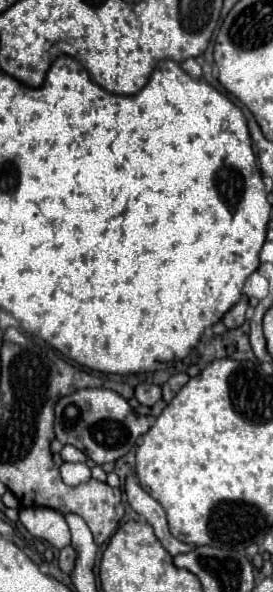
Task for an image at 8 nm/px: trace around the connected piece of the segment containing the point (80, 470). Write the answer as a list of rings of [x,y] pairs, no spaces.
[[[63,462],[61,464],[61,478],[65,484],[69,486],[77,486],[83,484],[91,478],[91,470],[87,464],[71,464],[71,462]]]

